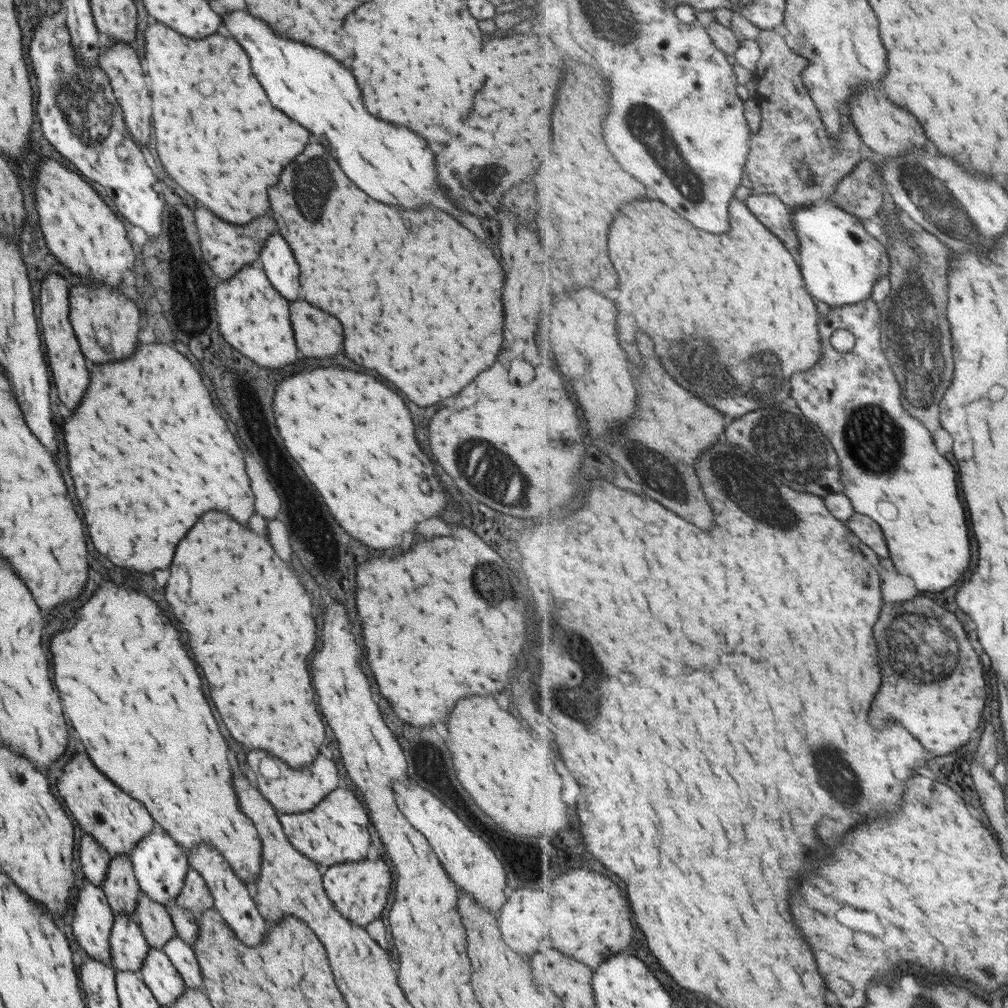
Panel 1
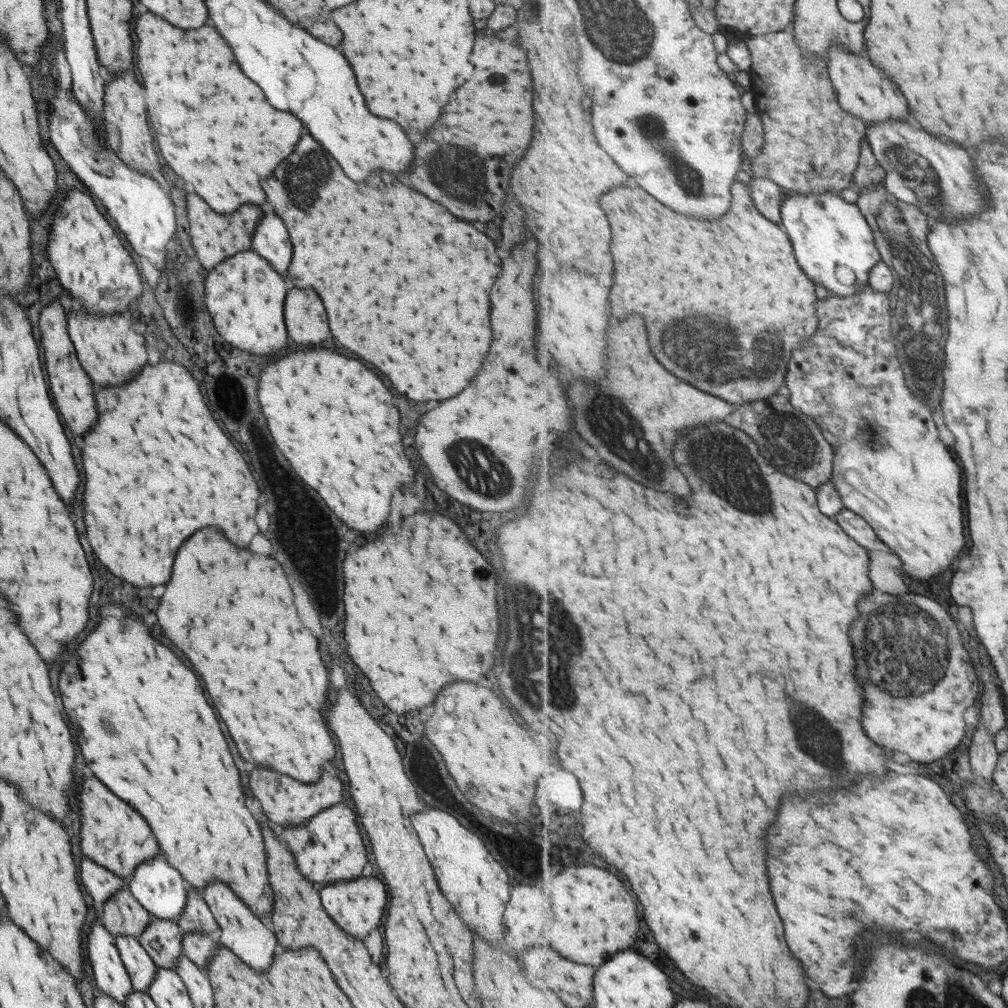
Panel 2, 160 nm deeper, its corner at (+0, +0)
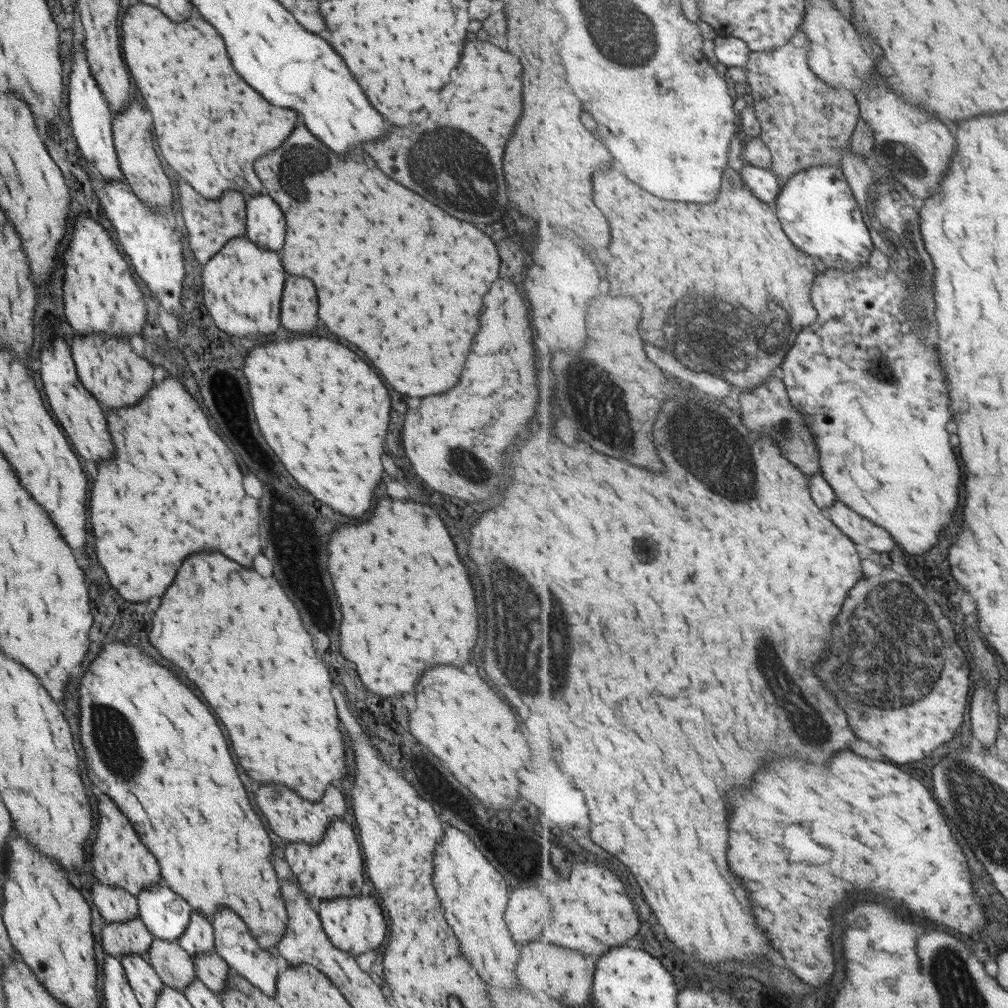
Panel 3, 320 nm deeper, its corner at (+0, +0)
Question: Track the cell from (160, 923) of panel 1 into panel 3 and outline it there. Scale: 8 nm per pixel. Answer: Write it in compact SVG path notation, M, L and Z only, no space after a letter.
M153 938L144 955L160 981L173 990L182 991L196 978L192 957L177 943Z

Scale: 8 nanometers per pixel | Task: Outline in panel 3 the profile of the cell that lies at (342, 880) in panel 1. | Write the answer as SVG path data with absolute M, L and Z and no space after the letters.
M367 894L321 900L317 914L323 932L328 936L331 944L343 952L357 956L377 948L383 942L385 920L381 916L381 908L377 906L375 898Z

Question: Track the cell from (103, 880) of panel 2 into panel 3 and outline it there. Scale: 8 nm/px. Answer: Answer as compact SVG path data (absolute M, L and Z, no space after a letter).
M94 879L92 885L92 899L102 921L127 922L138 916L136 898L126 890L116 886L107 886Z

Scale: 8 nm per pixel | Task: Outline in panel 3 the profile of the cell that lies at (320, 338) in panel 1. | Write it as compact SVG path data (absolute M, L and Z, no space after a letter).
M287 276L281 292L281 326L291 332L309 332L317 324L317 298L311 282Z

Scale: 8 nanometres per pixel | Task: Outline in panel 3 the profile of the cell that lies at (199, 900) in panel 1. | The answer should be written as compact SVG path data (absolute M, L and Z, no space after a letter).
M193 910L190 912L188 925L183 934L176 939L176 943L192 958L198 954L213 951L212 925L201 914Z

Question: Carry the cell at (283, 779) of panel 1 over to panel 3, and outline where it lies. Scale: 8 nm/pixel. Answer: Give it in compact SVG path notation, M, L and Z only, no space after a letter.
M261 786L255 792L255 804L257 808L265 814L267 818L267 826L285 842L289 843L305 843L309 846L315 846L322 838L325 829L334 819L334 816L346 816L346 807L343 802L341 791L337 792L333 786L327 788L325 796L317 802L305 802L299 800L293 792L285 790L285 786Z

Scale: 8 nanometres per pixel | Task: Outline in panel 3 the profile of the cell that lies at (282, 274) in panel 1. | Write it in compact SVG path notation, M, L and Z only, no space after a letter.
M267 194L246 196L244 202L245 236L257 245L257 248L279 250L283 246L285 220L281 210Z

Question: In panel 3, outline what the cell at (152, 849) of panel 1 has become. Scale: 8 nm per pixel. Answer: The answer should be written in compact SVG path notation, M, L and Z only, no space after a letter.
M160 878L135 896L138 917L152 938L174 942L188 925L191 907Z

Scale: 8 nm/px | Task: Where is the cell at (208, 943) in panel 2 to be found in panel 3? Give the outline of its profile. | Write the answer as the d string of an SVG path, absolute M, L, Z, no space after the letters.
M214 951L204 952L193 956L193 966L196 978L198 978L209 990L219 994L226 988L229 970L225 961Z

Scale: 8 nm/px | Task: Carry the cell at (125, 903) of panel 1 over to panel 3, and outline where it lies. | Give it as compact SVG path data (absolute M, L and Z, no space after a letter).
M138 916L127 922L103 922L100 938L104 954L117 959L124 954L144 956L153 939Z

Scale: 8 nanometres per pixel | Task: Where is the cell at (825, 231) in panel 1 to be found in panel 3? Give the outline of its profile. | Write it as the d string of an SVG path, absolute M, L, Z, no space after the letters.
M839 165L812 166L793 175L791 180L783 183L775 209L791 240L801 250L813 255L816 260L822 261L827 268L852 271L863 263L869 263L870 256L875 248L872 233L865 222L864 213L852 186L849 185L844 169Z

